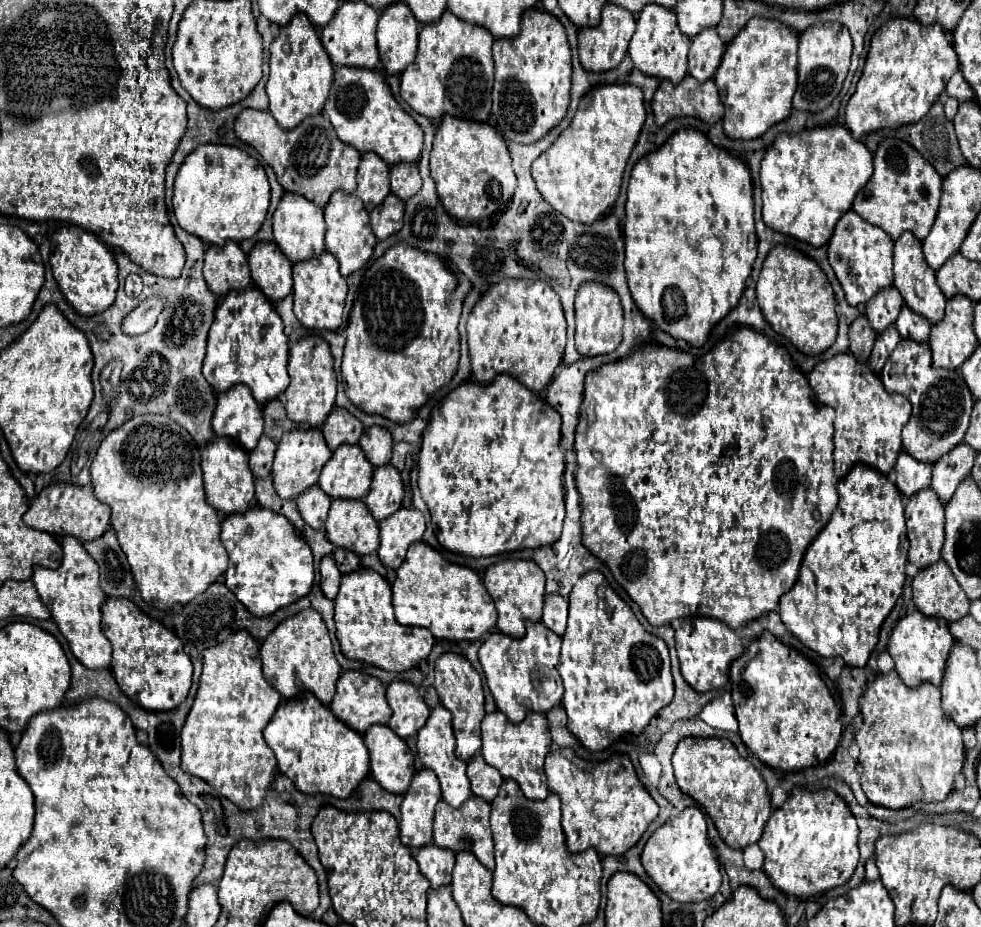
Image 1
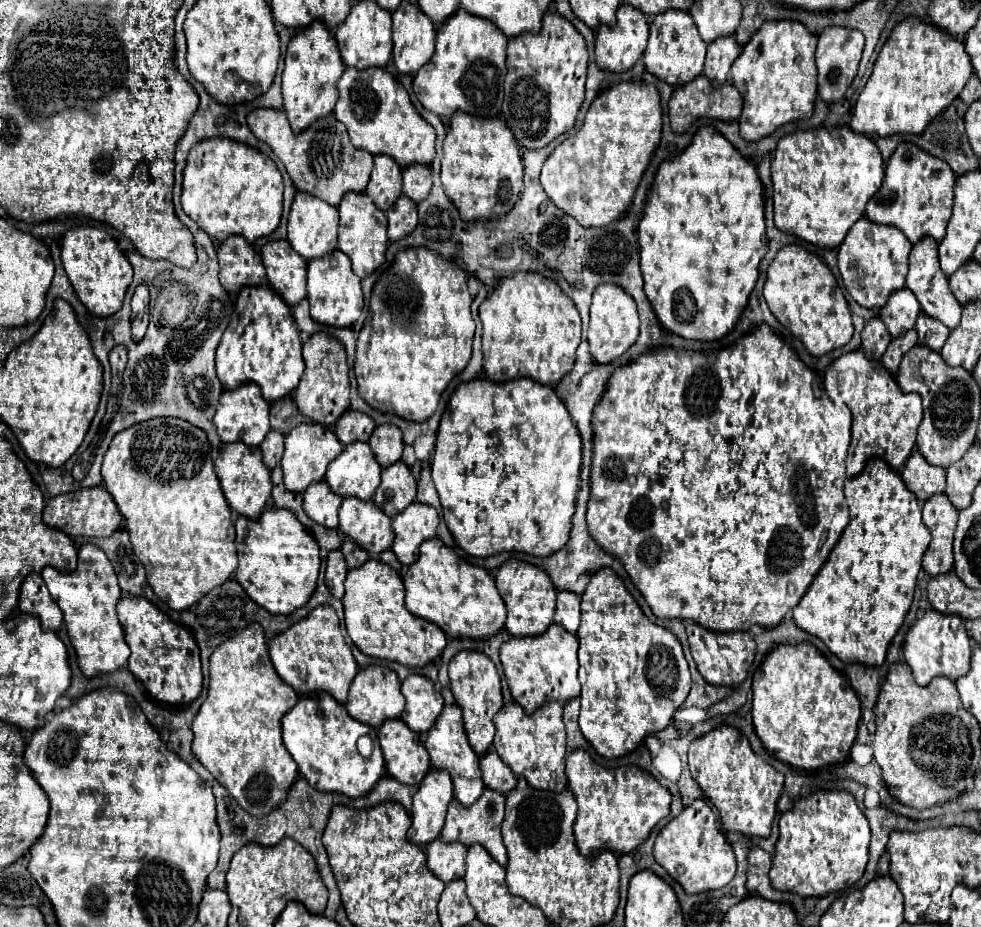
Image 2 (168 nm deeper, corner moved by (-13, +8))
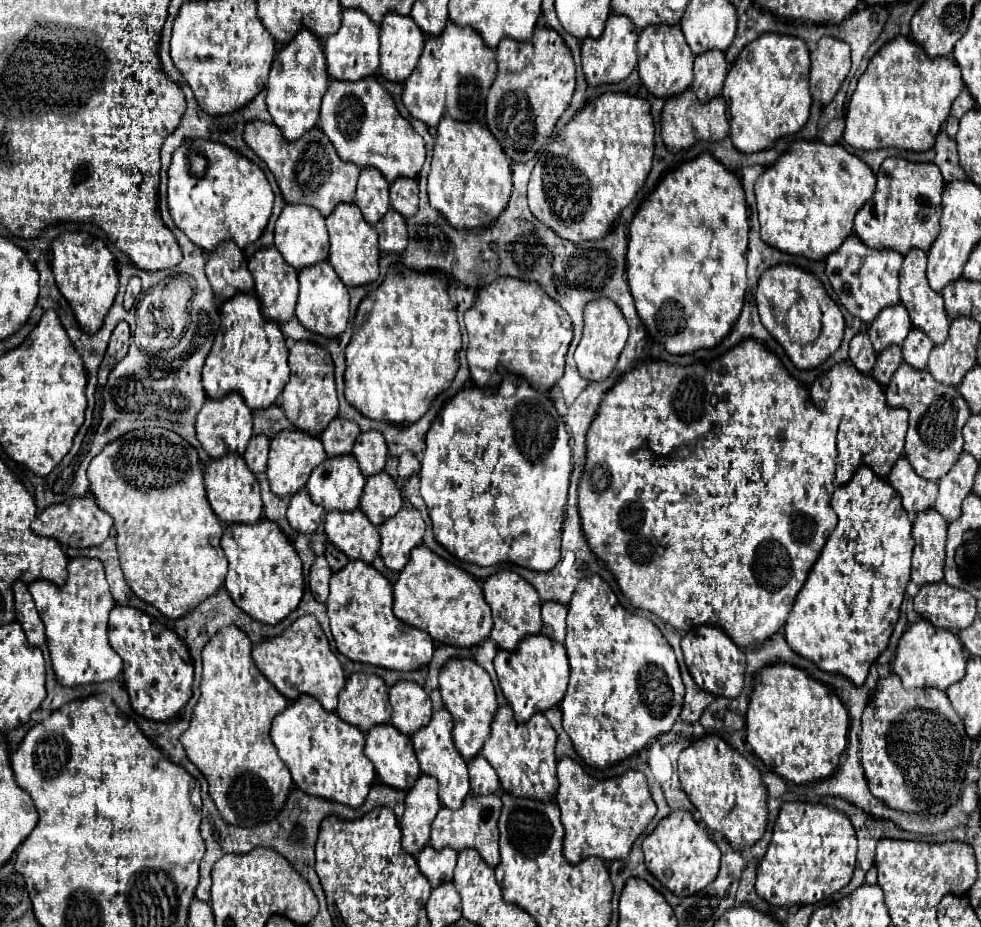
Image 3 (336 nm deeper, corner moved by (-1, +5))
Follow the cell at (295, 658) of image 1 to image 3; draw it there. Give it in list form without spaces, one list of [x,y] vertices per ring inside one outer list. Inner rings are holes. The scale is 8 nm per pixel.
[[[314,615],[298,617],[282,635],[266,639],[252,649],[252,659],[264,677],[288,699],[296,699],[306,693],[322,703],[326,711],[336,709],[338,693],[344,687],[344,669],[338,657],[332,653],[330,643]]]

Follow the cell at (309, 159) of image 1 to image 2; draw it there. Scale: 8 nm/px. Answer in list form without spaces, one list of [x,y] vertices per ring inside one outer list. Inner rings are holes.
[[[256,108],[248,114],[248,126],[256,138],[266,142],[280,162],[286,166],[296,190],[318,196],[330,206],[338,206],[346,192],[364,192],[372,172],[372,154],[366,150],[358,150],[350,144],[346,136],[346,128],[334,120],[334,116],[326,116],[316,120],[310,128],[300,134],[294,134],[284,110],[272,108]]]

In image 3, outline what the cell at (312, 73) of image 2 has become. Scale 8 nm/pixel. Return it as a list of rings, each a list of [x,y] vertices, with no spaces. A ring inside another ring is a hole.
[[[298,31],[298,35],[286,43],[272,63],[272,71],[268,75],[268,95],[266,105],[272,115],[274,125],[282,131],[288,141],[298,139],[304,131],[312,129],[318,123],[320,115],[320,99],[328,87],[326,59],[322,51],[322,43],[310,31]]]

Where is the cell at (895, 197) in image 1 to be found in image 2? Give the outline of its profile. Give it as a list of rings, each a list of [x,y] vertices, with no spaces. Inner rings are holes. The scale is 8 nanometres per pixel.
[[[902,142],[888,160],[882,188],[868,200],[866,218],[874,224],[896,226],[912,244],[924,236],[932,236],[936,242],[940,242],[952,216],[954,178],[954,172],[950,172],[950,166],[944,160],[926,156],[926,152],[914,148],[914,144]]]

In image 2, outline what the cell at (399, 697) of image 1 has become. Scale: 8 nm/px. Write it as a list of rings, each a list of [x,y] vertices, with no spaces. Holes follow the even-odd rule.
[[[412,674],[402,682],[402,694],[406,698],[402,720],[408,728],[414,732],[430,730],[444,708],[444,700],[432,688],[432,682],[420,674]]]

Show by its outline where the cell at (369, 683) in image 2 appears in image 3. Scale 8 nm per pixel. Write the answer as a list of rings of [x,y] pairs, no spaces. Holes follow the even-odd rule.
[[[352,673],[346,679],[338,697],[336,713],[342,721],[352,723],[360,731],[368,731],[372,725],[390,721],[388,685],[370,673]]]

